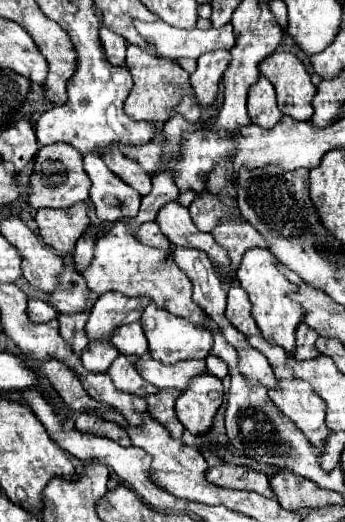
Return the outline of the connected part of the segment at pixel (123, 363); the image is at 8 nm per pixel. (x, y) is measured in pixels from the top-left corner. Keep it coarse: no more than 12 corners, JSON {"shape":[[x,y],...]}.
{"shape":[[118,355],[108,369],[114,385],[146,397],[160,389],[136,371],[136,357]]}

